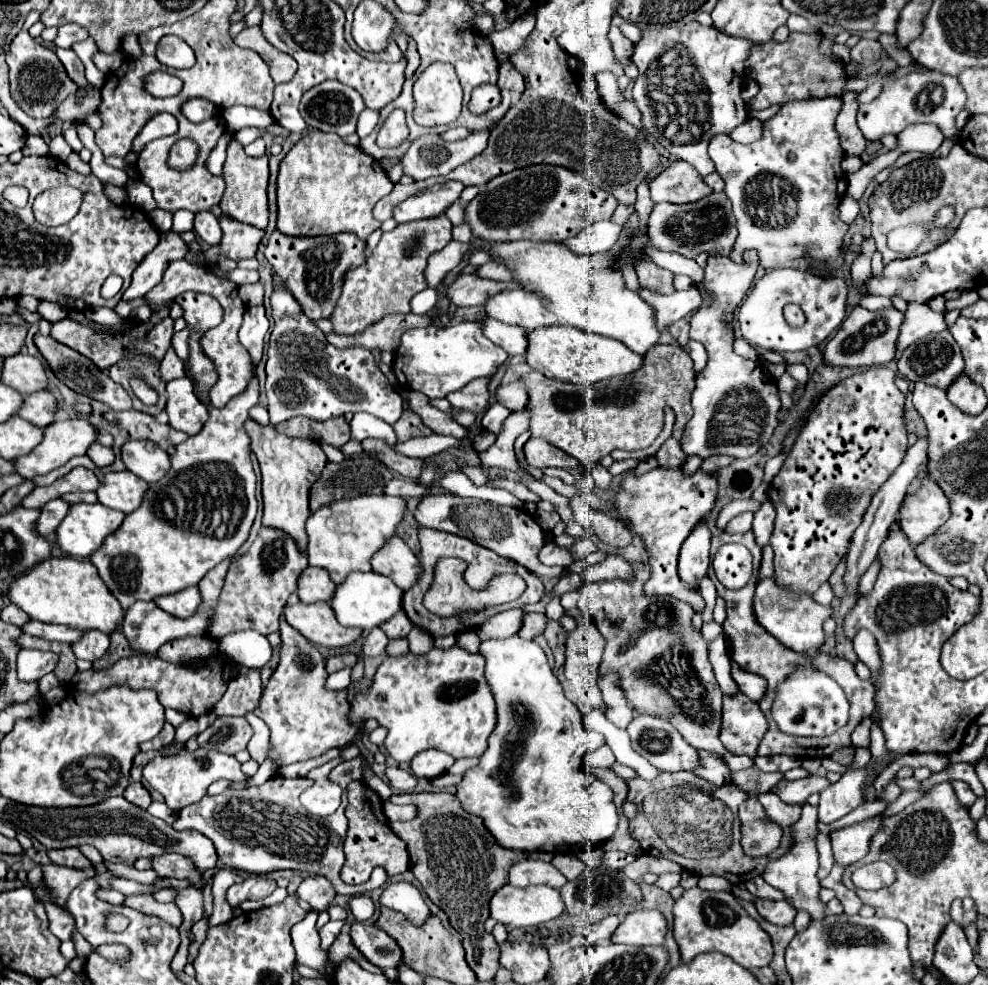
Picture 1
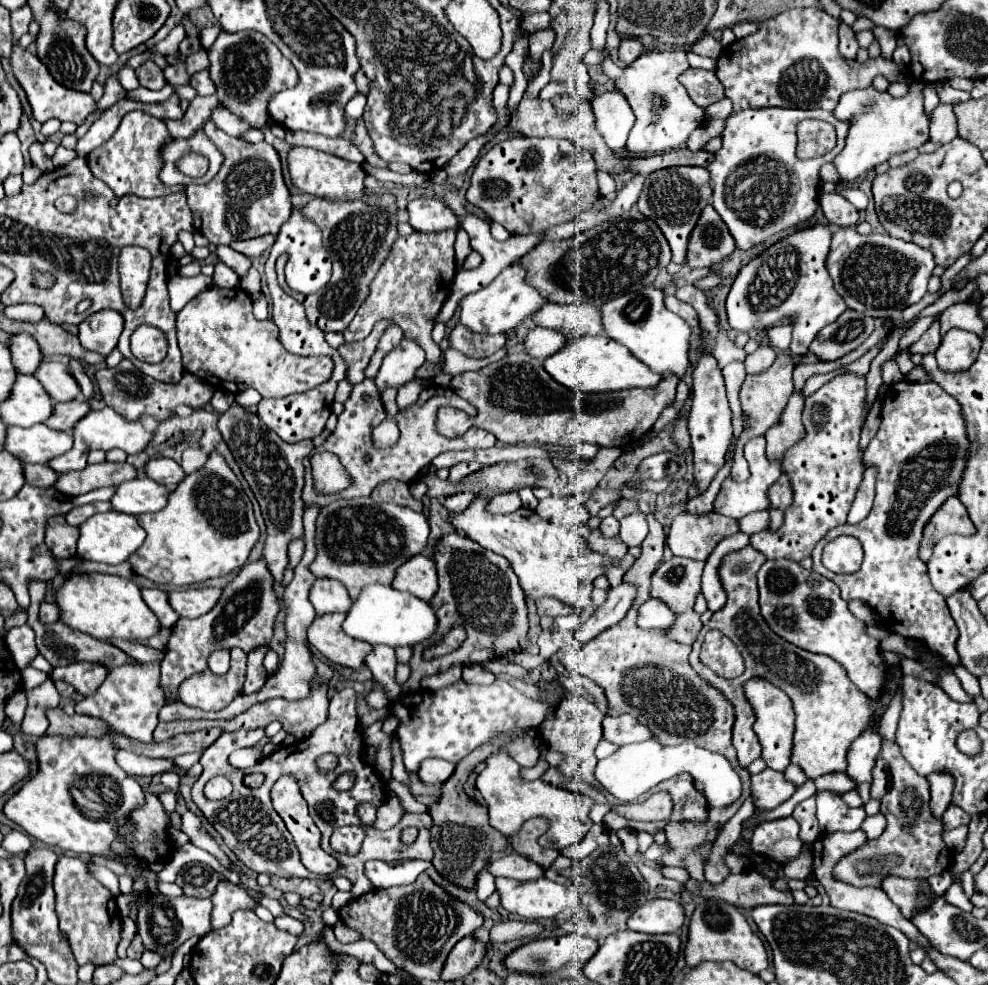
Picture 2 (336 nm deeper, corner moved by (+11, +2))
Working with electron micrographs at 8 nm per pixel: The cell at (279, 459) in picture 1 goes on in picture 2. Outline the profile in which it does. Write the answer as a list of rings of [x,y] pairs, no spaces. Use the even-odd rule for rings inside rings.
[[[236,401],[230,405],[226,413],[218,419],[218,429],[230,447],[242,475],[246,477],[250,489],[254,491],[254,497],[260,503],[268,537],[264,547],[264,559],[268,565],[268,571],[272,573],[274,581],[280,583],[284,569],[288,565],[286,549],[292,539],[304,535],[302,529],[302,487],[304,487],[304,465],[302,459],[312,453],[314,445],[310,439],[298,441],[298,443],[286,443],[276,433],[272,433],[256,413],[240,407]]]

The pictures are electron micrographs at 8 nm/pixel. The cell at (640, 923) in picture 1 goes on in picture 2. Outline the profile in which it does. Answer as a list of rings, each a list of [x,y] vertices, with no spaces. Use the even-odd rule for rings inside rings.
[[[650,899],[628,921],[628,929],[642,933],[678,933],[684,925],[684,907],[672,899]]]

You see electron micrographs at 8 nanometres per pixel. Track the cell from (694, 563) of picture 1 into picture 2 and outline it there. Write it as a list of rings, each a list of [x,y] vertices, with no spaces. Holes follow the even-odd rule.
[[[700,355],[694,371],[692,371],[694,387],[692,387],[692,409],[688,415],[688,431],[692,437],[692,451],[694,451],[694,465],[696,465],[696,481],[700,491],[704,493],[716,471],[724,465],[724,455],[730,445],[732,425],[730,425],[730,407],[726,399],[726,385],[722,377],[722,369],[714,355]]]

